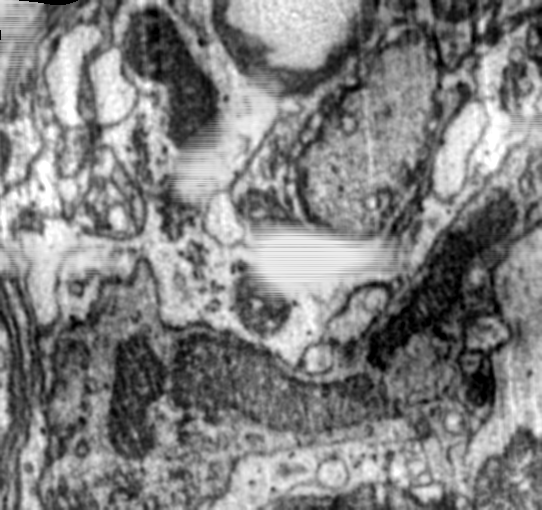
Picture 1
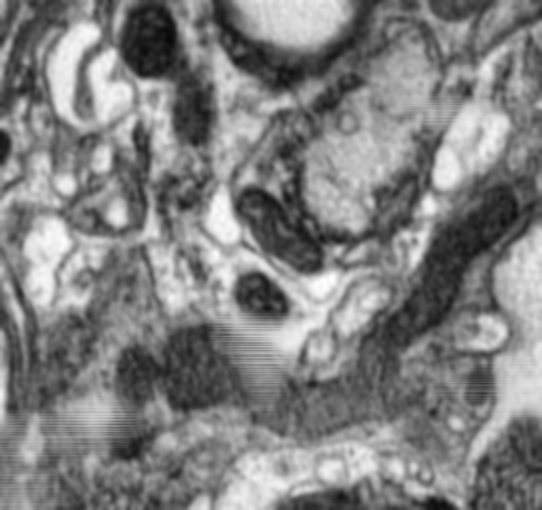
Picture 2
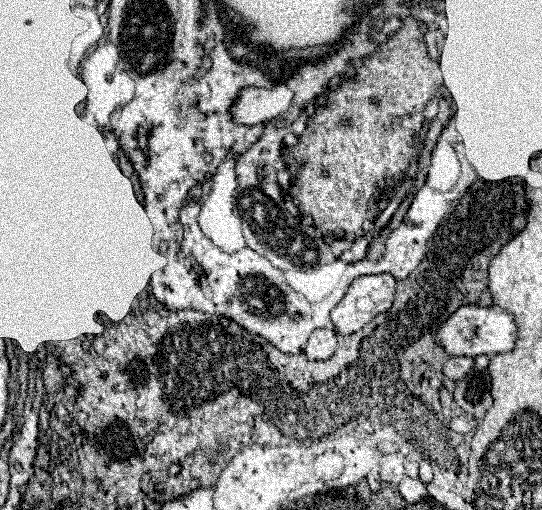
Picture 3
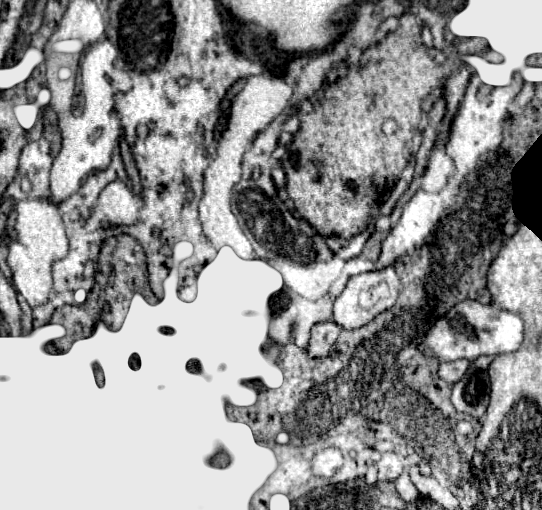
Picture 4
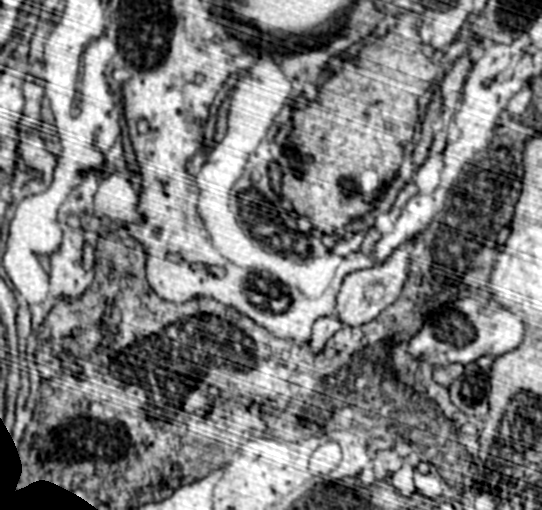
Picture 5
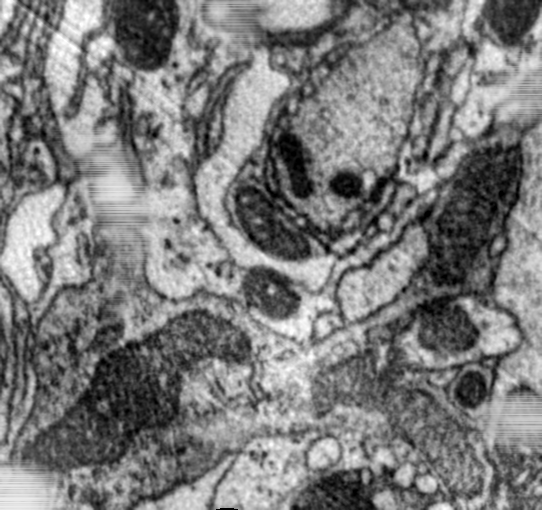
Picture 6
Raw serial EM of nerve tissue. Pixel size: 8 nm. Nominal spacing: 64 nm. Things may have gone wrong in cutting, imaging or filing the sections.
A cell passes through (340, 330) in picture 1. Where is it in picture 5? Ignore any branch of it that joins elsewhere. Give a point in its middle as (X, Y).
(365, 294)

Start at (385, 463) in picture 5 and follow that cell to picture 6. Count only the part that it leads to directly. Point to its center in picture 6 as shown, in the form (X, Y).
(383, 460)

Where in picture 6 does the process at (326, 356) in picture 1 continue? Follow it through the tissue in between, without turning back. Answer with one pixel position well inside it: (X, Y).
(327, 323)

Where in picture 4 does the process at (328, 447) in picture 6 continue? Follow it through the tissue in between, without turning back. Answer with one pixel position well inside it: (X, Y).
(327, 464)

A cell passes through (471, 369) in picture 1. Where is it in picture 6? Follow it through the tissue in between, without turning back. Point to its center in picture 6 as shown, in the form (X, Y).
(441, 379)

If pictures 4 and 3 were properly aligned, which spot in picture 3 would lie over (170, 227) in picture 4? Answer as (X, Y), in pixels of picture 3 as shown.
(170, 227)

